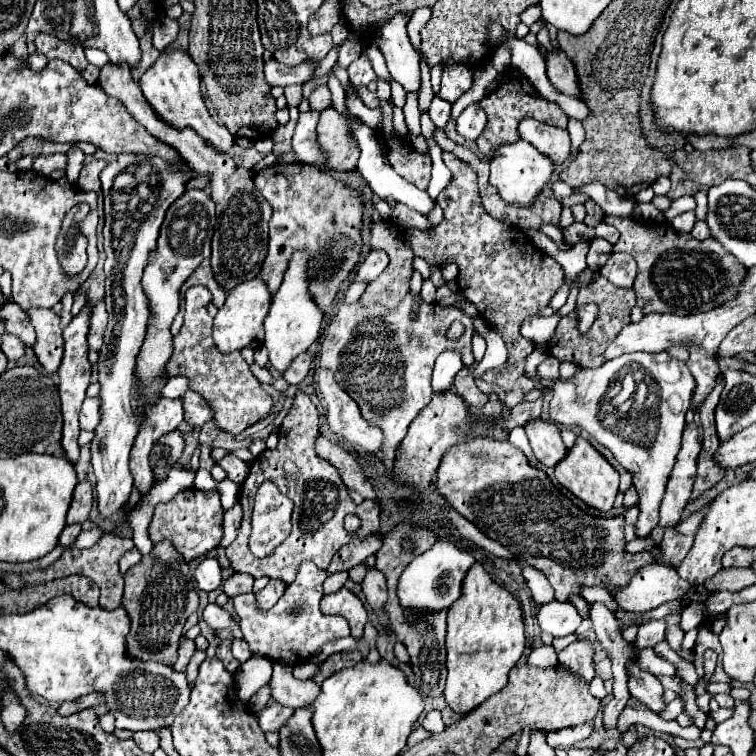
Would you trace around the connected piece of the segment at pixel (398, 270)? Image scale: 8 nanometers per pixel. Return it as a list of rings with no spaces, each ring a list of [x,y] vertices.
[[[370,224],[370,250],[386,252],[390,262],[384,268],[384,272],[366,286],[364,294],[360,296],[360,302],[362,304],[384,304],[386,308],[396,308],[396,304],[400,304],[400,300],[404,300],[404,296],[408,294],[410,278],[414,272],[414,266],[412,266],[414,252],[406,240],[406,232],[392,232],[388,224]]]

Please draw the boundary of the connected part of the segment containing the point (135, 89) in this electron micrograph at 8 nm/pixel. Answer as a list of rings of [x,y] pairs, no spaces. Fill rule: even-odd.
[[[108,62],[106,66],[100,68],[100,78],[98,84],[104,88],[106,94],[118,98],[128,112],[152,134],[156,140],[172,146],[184,164],[200,176],[210,176],[210,196],[216,202],[216,232],[212,238],[212,270],[216,276],[216,282],[224,290],[232,290],[236,284],[244,280],[252,280],[260,274],[262,262],[268,254],[268,222],[270,222],[270,204],[256,192],[256,186],[252,184],[252,172],[244,166],[238,166],[228,154],[216,152],[210,148],[206,140],[202,140],[192,128],[176,130],[164,124],[154,110],[148,106],[144,100],[138,82],[132,80],[130,68],[124,68],[124,64],[112,64]]]

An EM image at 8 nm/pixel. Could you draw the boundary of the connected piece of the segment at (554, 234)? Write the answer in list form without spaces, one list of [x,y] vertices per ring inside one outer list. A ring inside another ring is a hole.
[[[544,224],[541,226],[540,230],[544,234],[552,238],[552,240],[554,240],[554,242],[558,244],[561,250],[567,250],[569,248],[569,246],[563,240],[562,233],[556,226],[552,224]]]

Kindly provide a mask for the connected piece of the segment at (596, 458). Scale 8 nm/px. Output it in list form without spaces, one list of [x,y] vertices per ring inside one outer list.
[[[580,438],[576,446],[568,452],[568,456],[554,468],[554,474],[556,474],[556,480],[564,488],[568,488],[576,498],[580,498],[586,506],[596,508],[600,512],[608,512],[612,508],[614,498],[618,494],[618,472],[584,438]]]

